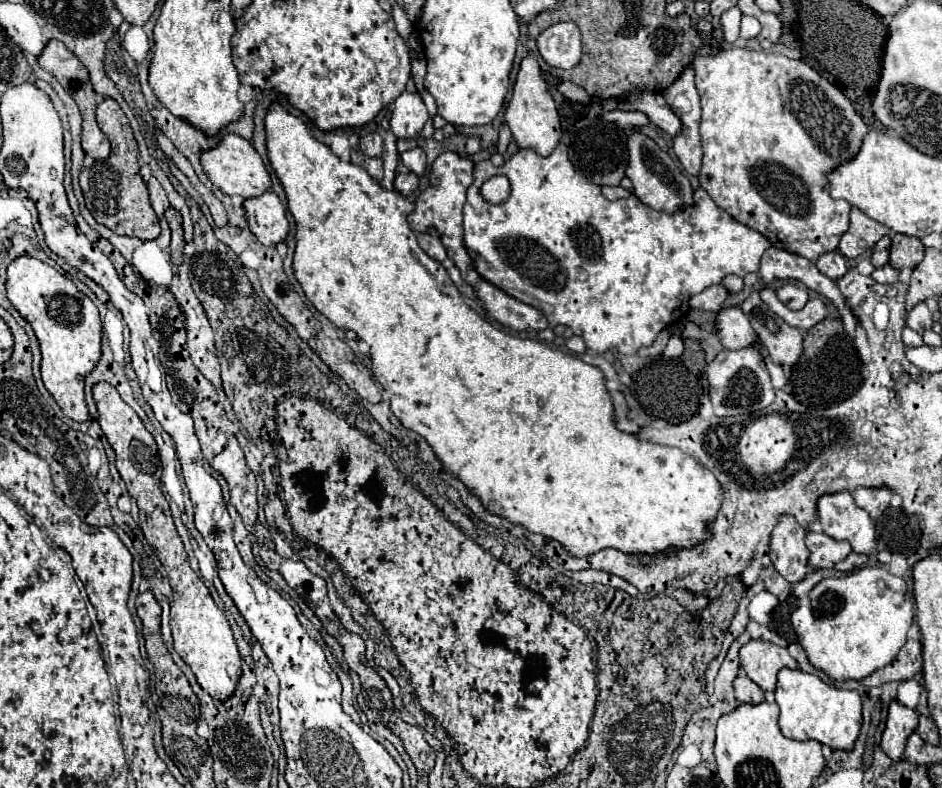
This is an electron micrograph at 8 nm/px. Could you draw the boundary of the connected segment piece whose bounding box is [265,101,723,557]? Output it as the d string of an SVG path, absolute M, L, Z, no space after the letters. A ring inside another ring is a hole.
M271 101L267 115L265 115L265 133L267 133L267 157L271 169L275 171L277 179L285 187L287 205L295 219L295 255L293 255L293 271L295 279L301 283L303 293L315 305L315 309L325 315L331 323L339 329L353 329L359 339L371 345L373 357L373 375L381 383L384 391L391 391L391 411L403 423L403 427L419 433L427 443L433 447L439 461L459 477L481 501L483 505L511 523L527 527L531 533L541 533L549 539L557 539L565 545L571 555L587 557L605 547L615 547L625 553L657 553L665 547L691 547L709 539L705 525L717 515L723 491L715 479L715 475L705 469L697 459L685 455L675 447L653 445L647 441L639 441L631 433L623 433L615 429L613 423L613 405L609 393L603 385L603 373L583 363L581 359L561 350L548 346L533 339L521 339L519 336L494 327L484 316L473 311L461 299L461 293L451 283L443 265L431 259L423 249L417 245L417 237L407 223L407 215L415 209L407 197L399 195L397 191L383 189L363 167L341 161L327 145L315 139L307 123L295 115L291 115L279 101Z

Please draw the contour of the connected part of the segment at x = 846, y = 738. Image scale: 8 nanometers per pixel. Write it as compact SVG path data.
M781 669L775 701L781 707L779 729L787 739L807 741L815 739L821 745L827 745L831 751L851 751L861 733L863 715L861 715L861 697L857 691L843 691L831 685L825 685L817 675L803 671Z

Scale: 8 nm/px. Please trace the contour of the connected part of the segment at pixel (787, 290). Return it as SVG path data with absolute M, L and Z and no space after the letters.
M783 285L783 287L779 287L779 289L777 289L777 297L779 297L779 301L781 301L785 307L789 307L789 309L793 309L793 311L803 309L805 303L809 301L807 291L801 289L801 287L797 287L797 285Z

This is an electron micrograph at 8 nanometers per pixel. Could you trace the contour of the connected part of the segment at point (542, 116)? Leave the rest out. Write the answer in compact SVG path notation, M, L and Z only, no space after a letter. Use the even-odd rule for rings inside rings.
M527 55L521 61L521 69L517 73L515 87L513 87L513 97L505 111L505 123L513 131L513 139L521 149L533 149L539 155L547 157L559 143L561 123L559 123L557 107L553 103L553 97L547 91L547 83L543 81L539 63L533 55Z

